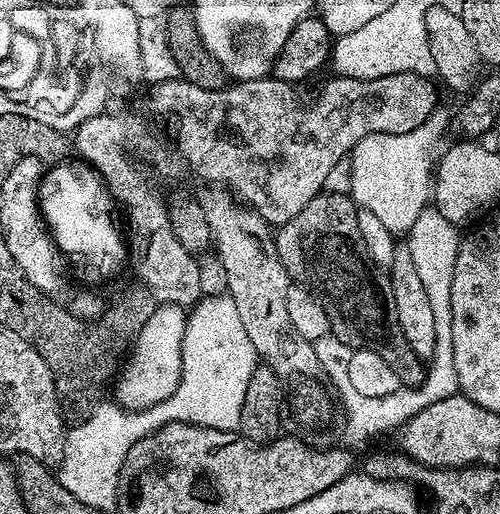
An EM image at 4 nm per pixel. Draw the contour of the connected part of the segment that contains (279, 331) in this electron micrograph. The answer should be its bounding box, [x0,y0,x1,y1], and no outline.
[198,187,331,422]

